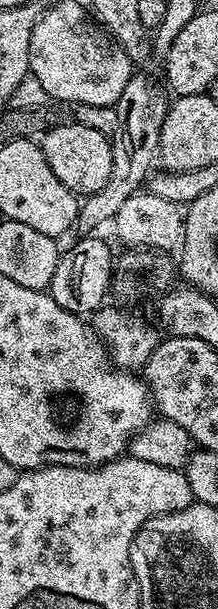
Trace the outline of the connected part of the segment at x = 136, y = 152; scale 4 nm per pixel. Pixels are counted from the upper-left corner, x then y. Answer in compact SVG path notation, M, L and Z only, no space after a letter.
M135 72L128 79L128 87L124 87L124 95L120 95L116 111L116 131L110 137L112 151L112 175L108 175L108 183L99 193L91 193L79 204L77 228L83 234L90 235L102 224L113 222L120 207L133 193L139 192L147 184L156 165L160 131L164 123L164 115L168 108L168 97L158 90L158 85L150 77Z

